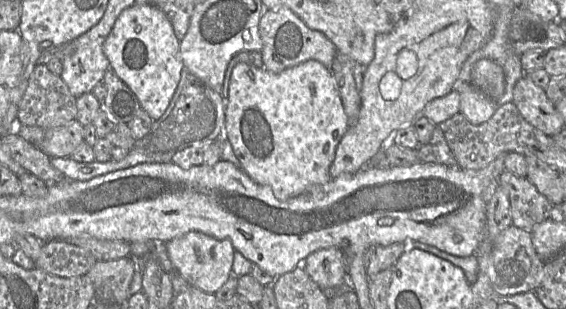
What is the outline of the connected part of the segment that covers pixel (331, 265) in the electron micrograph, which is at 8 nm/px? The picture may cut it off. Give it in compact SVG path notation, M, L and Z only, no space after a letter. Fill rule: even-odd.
M336 247L314 251L301 266L321 289L338 287L347 280L346 259Z

